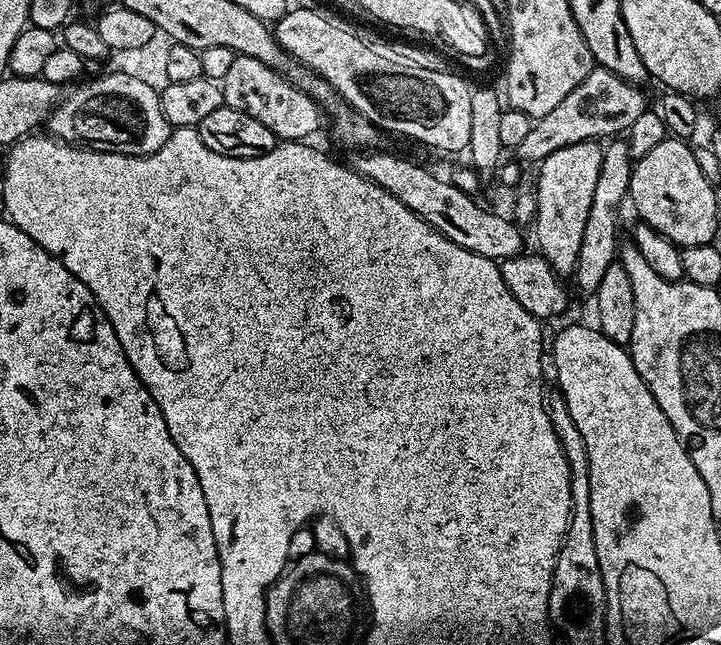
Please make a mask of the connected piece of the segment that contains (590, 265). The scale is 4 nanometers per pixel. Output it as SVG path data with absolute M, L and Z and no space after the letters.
M612 138L603 145L602 166L600 167L600 177L598 186L594 186L594 202L590 202L590 215L586 217L586 230L582 233L582 247L578 249L578 262L574 273L574 281L582 291L588 294L595 294L598 285L602 283L602 278L610 266L618 260L618 239L616 235L620 232L620 216L616 211L620 208L620 203L625 203L628 196L628 187L632 177L633 159L628 149L628 141L624 138Z

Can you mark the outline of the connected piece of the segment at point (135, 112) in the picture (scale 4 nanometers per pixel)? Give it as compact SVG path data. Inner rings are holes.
M112 72L83 84L73 87L69 91L73 92L69 96L67 93L48 117L46 128L55 139L127 156L149 156L154 150L162 150L173 127L162 114L160 93L155 87L152 89L142 77L128 72Z

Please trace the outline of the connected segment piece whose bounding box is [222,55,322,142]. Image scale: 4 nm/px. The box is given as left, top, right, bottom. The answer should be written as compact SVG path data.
M237 55L230 66L226 78L222 82L224 102L234 110L242 110L250 114L250 118L258 118L262 126L269 130L281 141L304 142L322 128L322 113L320 107L302 90L290 83L285 76L272 68L266 68L249 56Z

